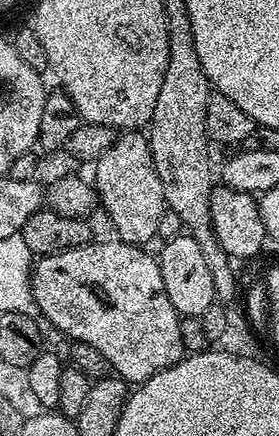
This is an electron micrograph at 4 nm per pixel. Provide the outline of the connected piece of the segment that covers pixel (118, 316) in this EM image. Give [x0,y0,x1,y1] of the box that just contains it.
[33,239,186,383]

